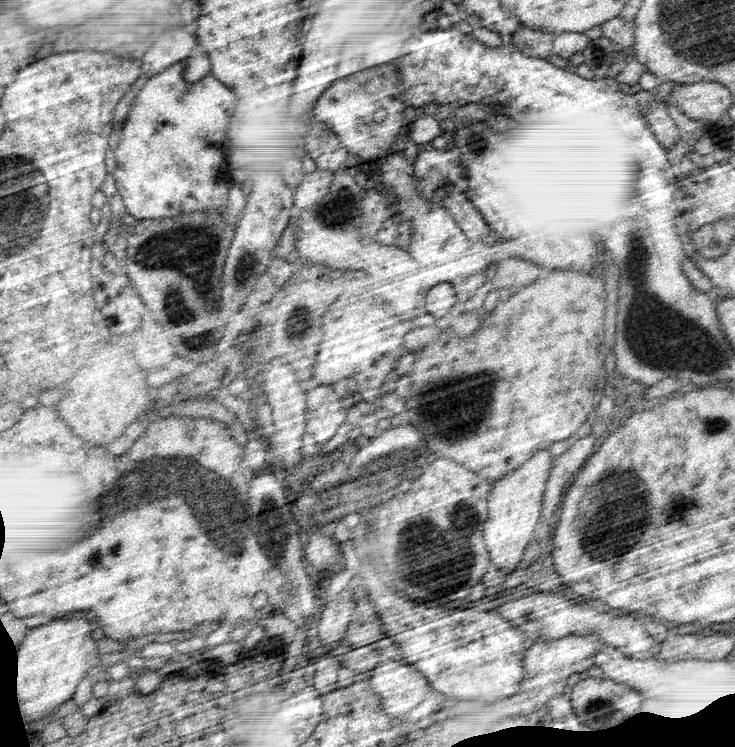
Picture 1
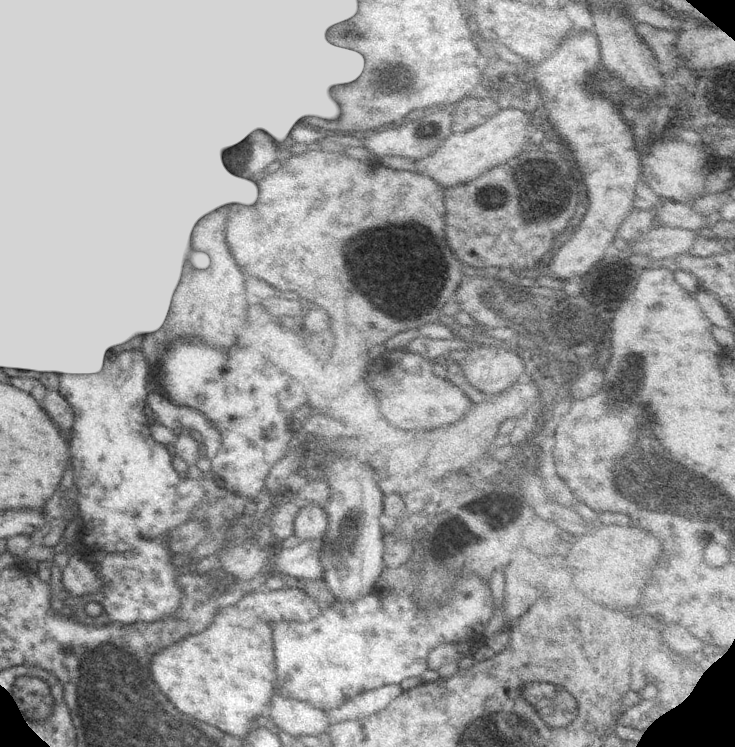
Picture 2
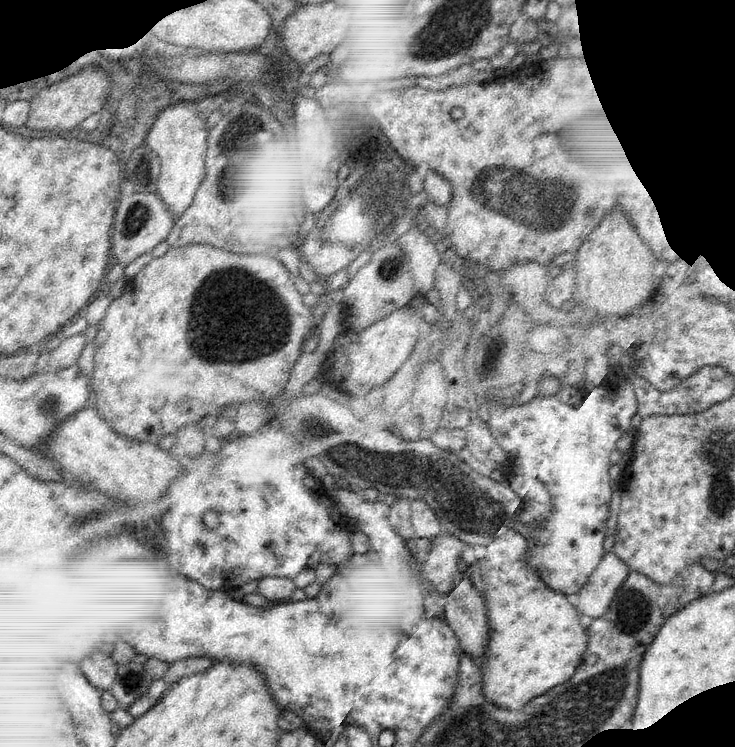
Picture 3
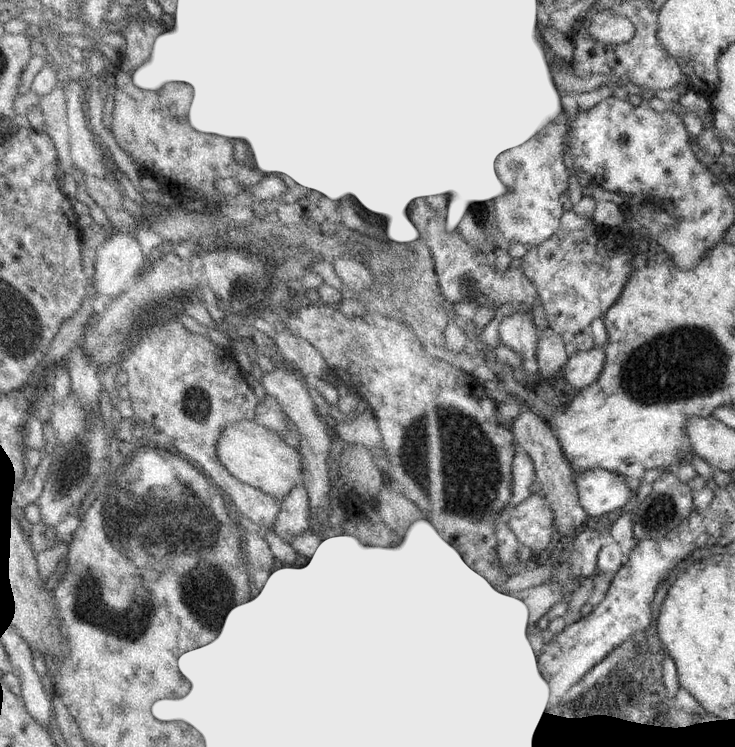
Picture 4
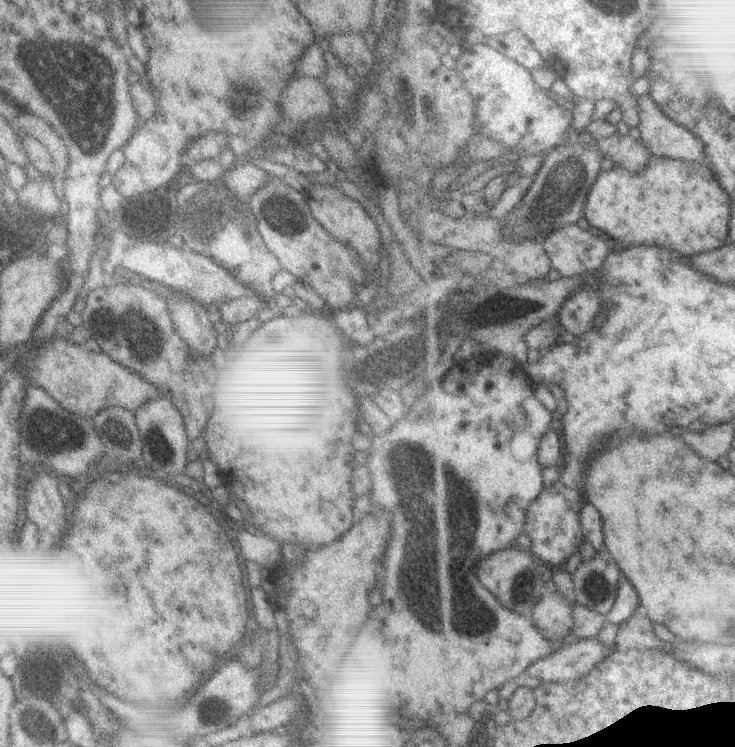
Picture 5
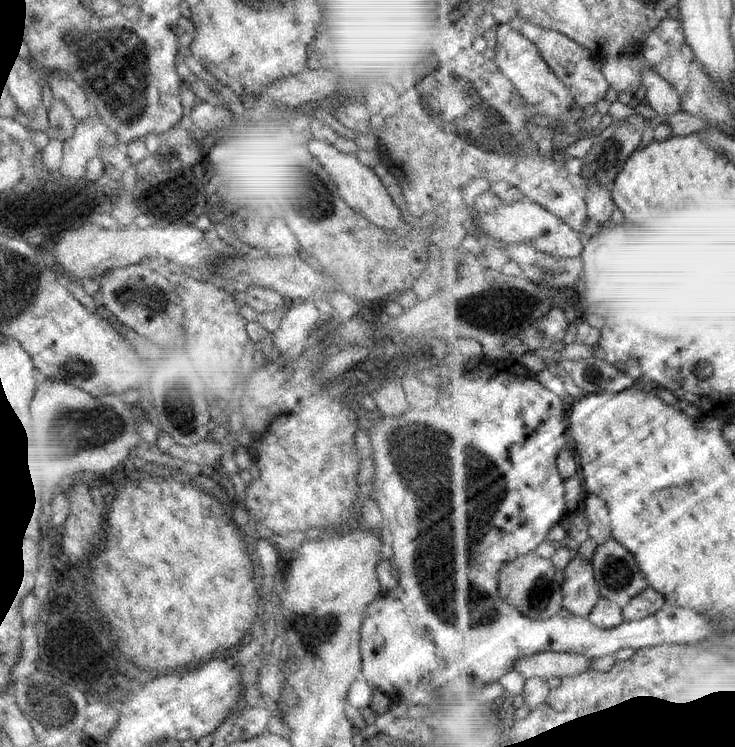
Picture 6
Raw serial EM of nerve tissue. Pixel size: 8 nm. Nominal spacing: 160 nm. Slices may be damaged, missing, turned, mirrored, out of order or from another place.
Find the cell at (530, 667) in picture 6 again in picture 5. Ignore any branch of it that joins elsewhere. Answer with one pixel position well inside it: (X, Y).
(575, 661)

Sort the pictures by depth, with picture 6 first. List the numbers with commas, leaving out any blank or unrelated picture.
6, 5, 3, 2, 1, 4

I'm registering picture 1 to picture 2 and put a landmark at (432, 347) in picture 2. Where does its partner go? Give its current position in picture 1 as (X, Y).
(372, 393)

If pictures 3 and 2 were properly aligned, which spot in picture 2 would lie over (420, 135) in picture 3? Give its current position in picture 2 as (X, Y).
(646, 334)

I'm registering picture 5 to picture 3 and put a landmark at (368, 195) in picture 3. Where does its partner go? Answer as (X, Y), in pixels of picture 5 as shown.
(206, 226)

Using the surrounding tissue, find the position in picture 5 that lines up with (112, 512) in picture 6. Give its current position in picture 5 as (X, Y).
(94, 529)

